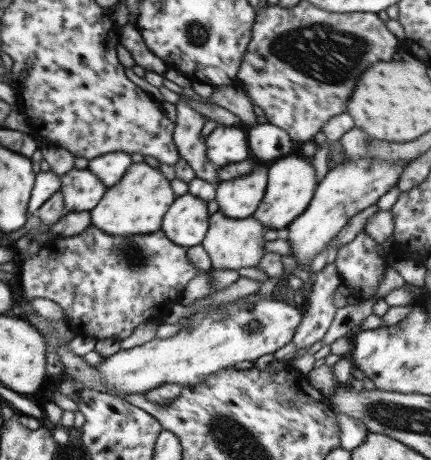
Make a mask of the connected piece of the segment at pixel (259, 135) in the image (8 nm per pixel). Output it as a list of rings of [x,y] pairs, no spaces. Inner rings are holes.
[[[269,123],[255,124],[244,128],[248,151],[262,163],[270,163],[280,157],[292,154],[290,136]]]

